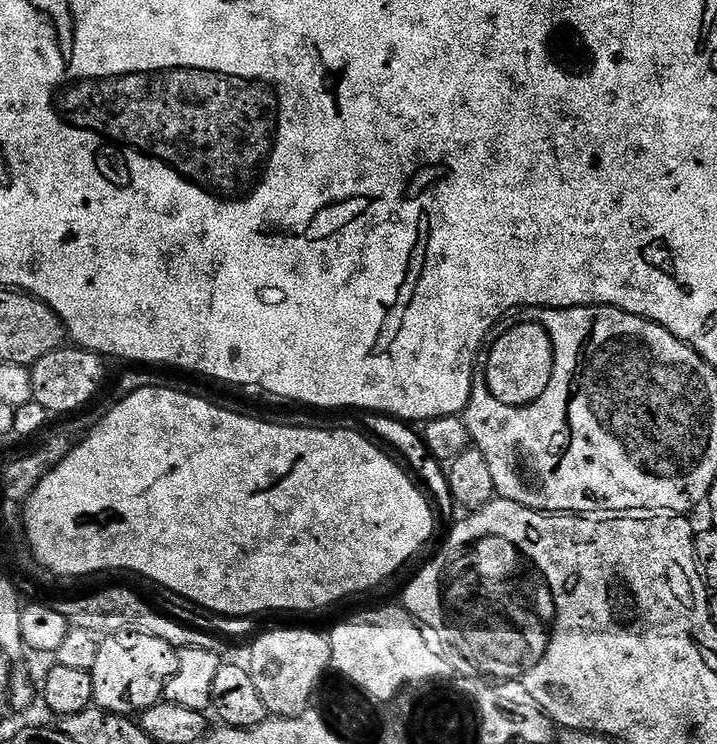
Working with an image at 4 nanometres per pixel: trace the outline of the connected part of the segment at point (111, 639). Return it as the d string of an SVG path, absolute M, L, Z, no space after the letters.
M122 632L114 636L104 636L99 645L98 658L91 670L92 698L95 707L101 708L104 712L132 714L132 711L135 713L137 710L143 710L149 704L161 703L168 684L182 668L181 653L173 644L152 632Z

